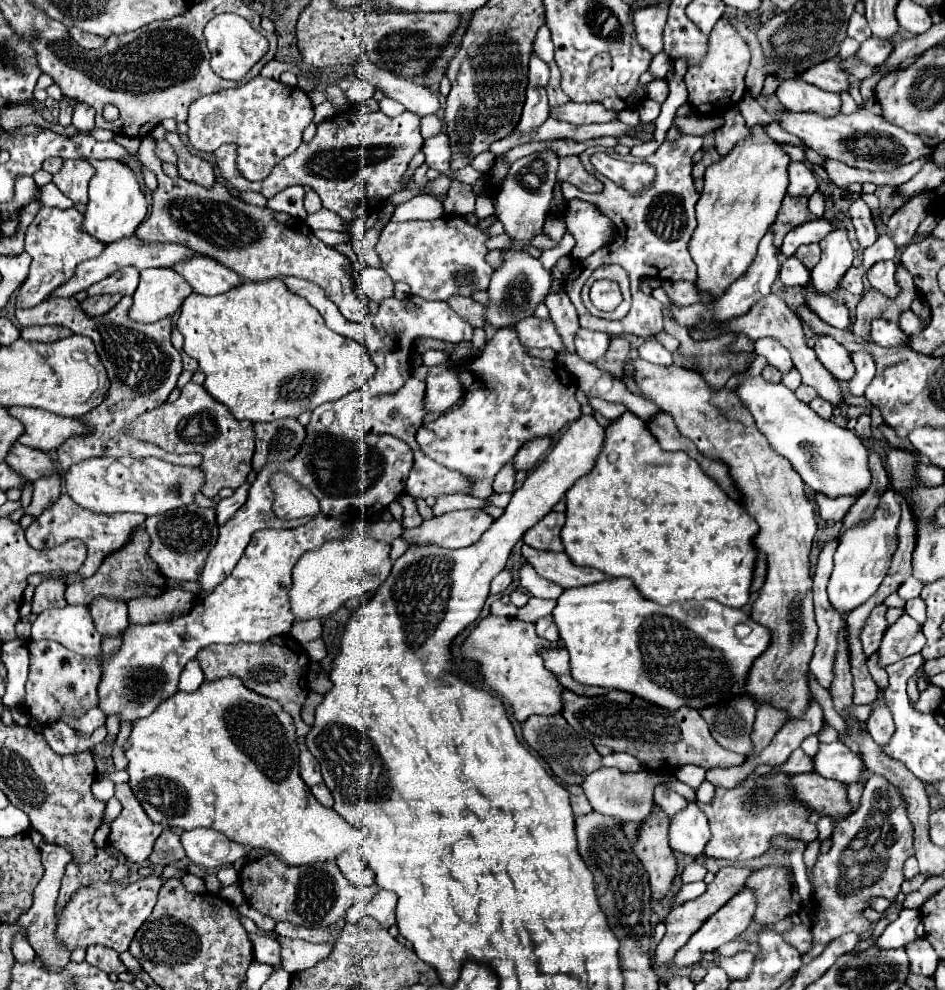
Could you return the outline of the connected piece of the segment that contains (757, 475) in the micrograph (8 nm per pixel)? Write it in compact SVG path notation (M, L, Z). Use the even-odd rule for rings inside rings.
M637 358L633 362L633 378L641 390L641 396L655 402L659 410L673 416L679 432L695 442L699 452L709 458L723 460L731 468L731 476L737 488L743 492L743 506L759 524L755 546L759 554L767 558L767 580L759 598L753 604L751 618L767 626L773 634L771 646L755 660L747 692L757 702L769 702L789 712L789 718L797 718L805 712L811 692L805 672L817 638L817 622L813 614L811 594L811 540L817 530L815 508L805 496L805 484L791 464L779 456L757 430L755 420L737 398L735 390L715 392L701 378L699 372L689 370L675 360L671 366L657 366Z

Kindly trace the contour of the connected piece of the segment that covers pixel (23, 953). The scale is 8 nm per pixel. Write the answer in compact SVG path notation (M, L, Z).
M23 930L17 932L17 936L13 936L13 954L15 954L15 958L21 960L21 962L31 960L31 958L35 956L35 950L29 946L27 936L25 936Z

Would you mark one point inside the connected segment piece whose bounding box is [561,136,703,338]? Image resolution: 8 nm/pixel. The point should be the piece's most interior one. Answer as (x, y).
(653, 228)

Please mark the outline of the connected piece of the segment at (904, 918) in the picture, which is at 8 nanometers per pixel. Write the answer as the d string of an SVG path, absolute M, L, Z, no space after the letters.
M903 908L899 918L895 922L891 922L885 932L879 936L879 940L875 942L877 946L883 948L895 948L895 946L907 946L907 942L913 942L917 936L915 928L919 924L919 910L907 910Z

